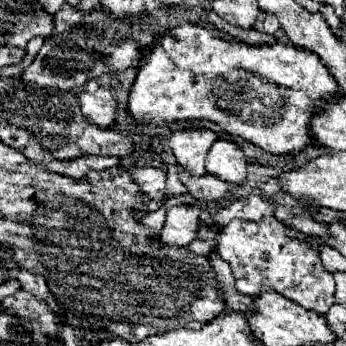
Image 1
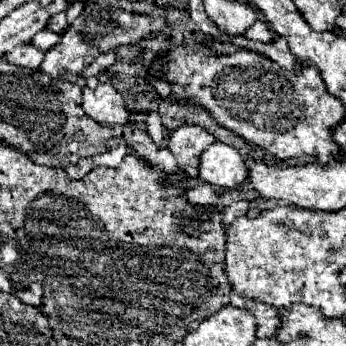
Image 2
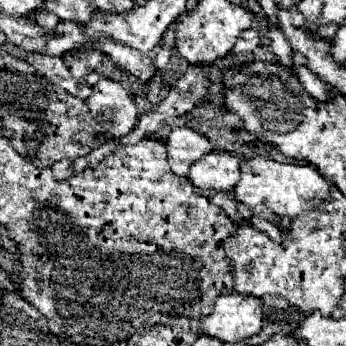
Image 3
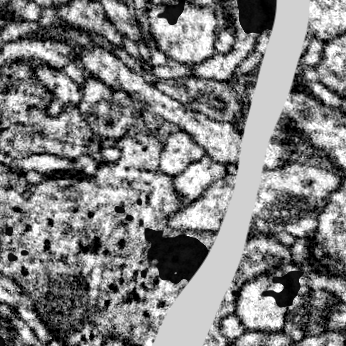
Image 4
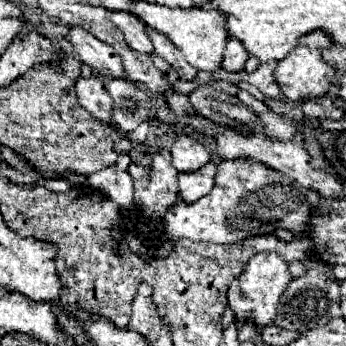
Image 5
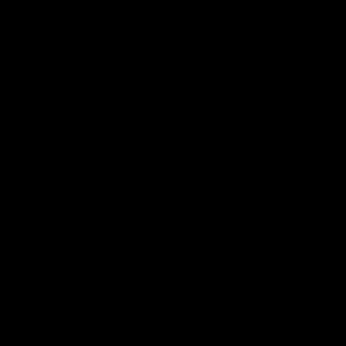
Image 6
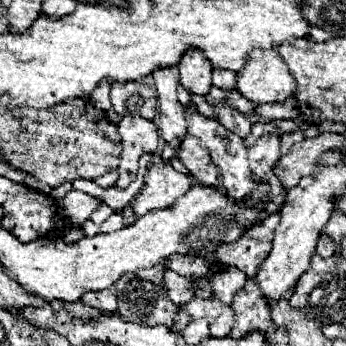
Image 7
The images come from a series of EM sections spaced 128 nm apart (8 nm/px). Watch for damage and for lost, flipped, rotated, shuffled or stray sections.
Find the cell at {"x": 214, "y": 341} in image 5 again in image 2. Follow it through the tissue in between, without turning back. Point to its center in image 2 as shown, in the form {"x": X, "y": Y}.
{"x": 116, "y": 268}

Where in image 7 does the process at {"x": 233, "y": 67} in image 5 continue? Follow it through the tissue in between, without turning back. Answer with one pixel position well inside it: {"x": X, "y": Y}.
{"x": 222, "y": 80}

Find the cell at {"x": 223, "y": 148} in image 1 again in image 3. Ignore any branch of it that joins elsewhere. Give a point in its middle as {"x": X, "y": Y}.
{"x": 219, "y": 170}

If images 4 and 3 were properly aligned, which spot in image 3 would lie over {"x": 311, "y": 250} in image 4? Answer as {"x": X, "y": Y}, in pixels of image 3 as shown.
{"x": 294, "y": 247}

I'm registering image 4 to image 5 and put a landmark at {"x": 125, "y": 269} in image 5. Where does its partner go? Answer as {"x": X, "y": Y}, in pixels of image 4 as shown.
{"x": 105, "y": 265}

